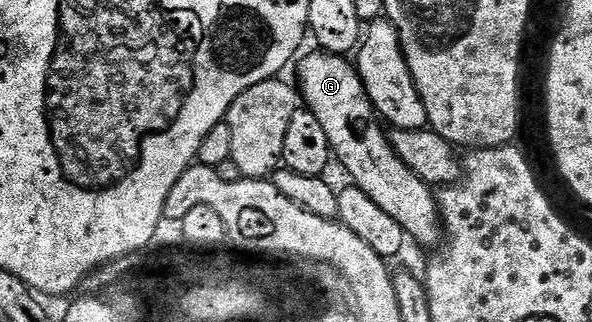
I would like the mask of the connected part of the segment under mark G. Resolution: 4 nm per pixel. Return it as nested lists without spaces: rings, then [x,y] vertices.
[[[315,51],[300,64],[298,92],[308,111],[322,122],[322,130],[326,130],[326,138],[330,138],[338,164],[340,160],[355,187],[370,194],[376,205],[382,206],[382,210],[402,226],[405,237],[412,239],[413,236],[420,244],[439,245],[442,221],[437,197],[430,185],[422,182],[393,150],[389,133],[377,117],[355,63],[333,52]]]

